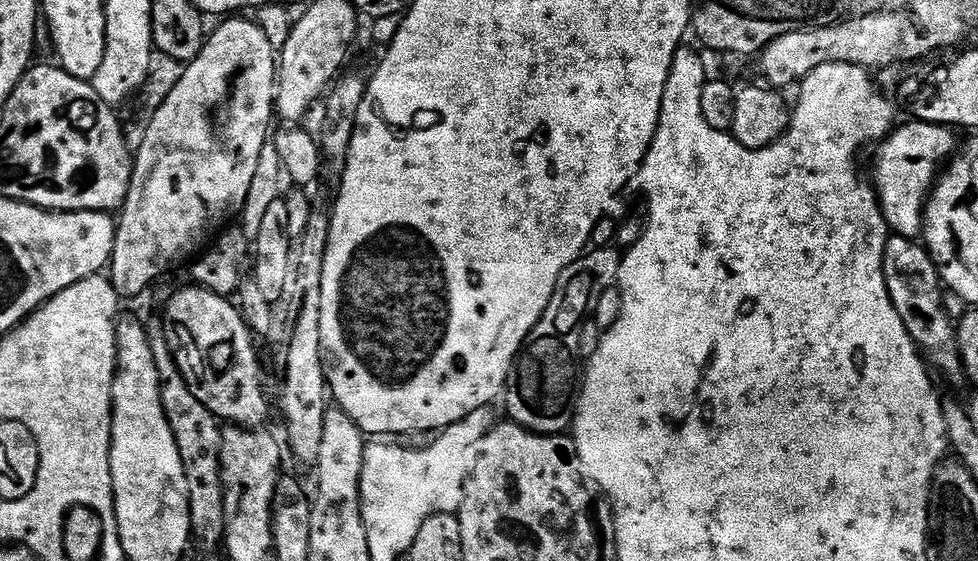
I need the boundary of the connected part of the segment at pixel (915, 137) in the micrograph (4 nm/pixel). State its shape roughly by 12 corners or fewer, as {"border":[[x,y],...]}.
{"border":[[918,119],[875,149],[891,231],[924,235],[924,210],[957,133]]}

